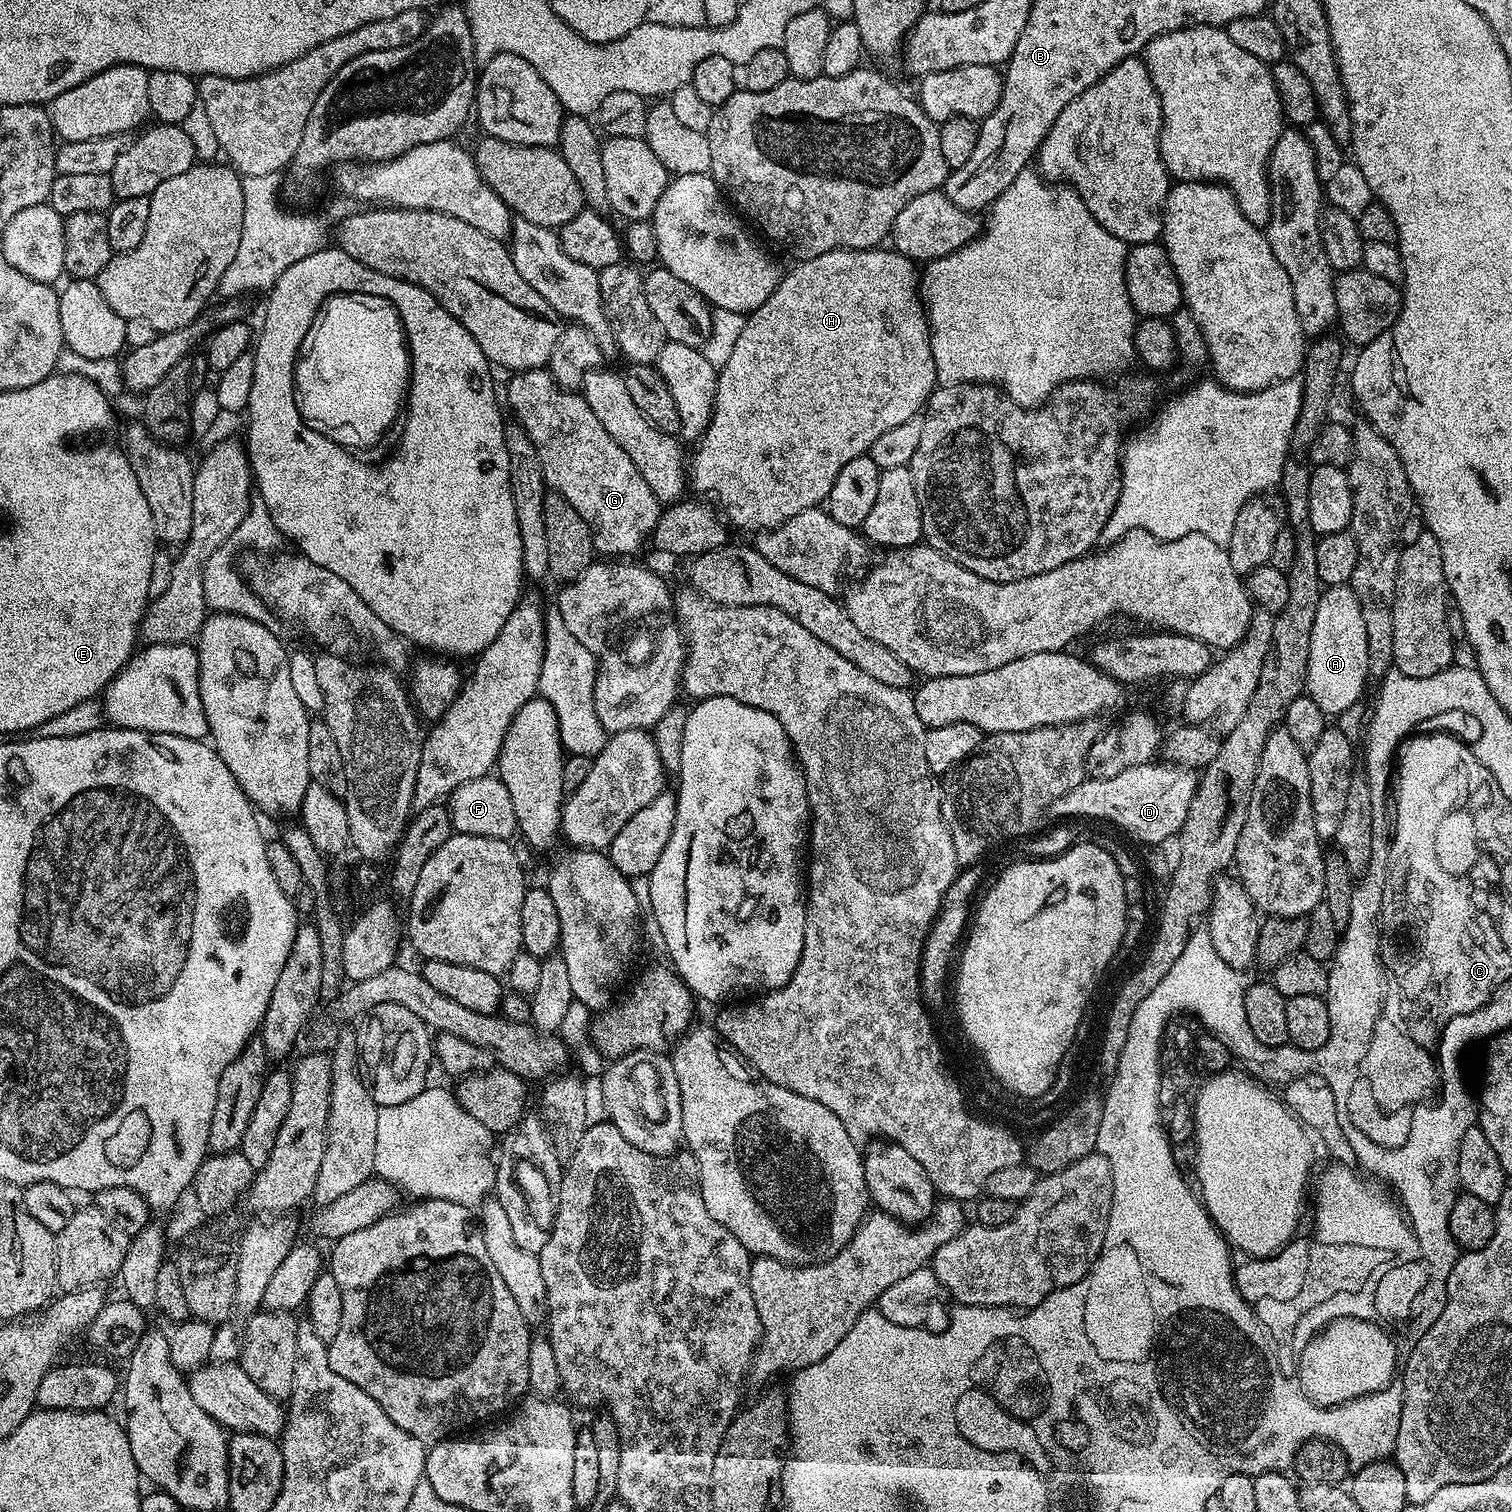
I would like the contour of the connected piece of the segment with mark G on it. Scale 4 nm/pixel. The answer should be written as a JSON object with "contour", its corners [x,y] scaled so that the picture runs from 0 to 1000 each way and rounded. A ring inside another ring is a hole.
{"contour":[[[362,243],[359,243],[349,243],[347,246],[341,247],[338,249],[339,252],[336,254],[336,267],[339,269],[341,280],[347,284],[347,286],[351,290],[351,292],[353,295],[353,298],[356,300],[356,306],[358,306],[358,313],[360,314],[360,319],[364,325],[370,325],[374,329],[374,332],[377,332],[377,335],[380,335],[380,337],[382,337],[382,340],[385,340],[385,343],[388,345],[388,348],[392,354],[392,362],[395,366],[400,365],[401,367],[405,368],[402,369],[415,369],[417,365],[423,364],[425,360],[429,359],[433,348],[435,345],[438,338],[437,331],[434,330],[433,326],[430,324],[430,321],[427,321],[427,316],[425,316],[425,313],[422,313],[422,308],[419,308],[419,306],[417,306],[417,300],[414,300],[414,298],[411,298],[411,295],[409,295],[409,292],[406,292],[406,290],[403,290],[403,287],[401,287],[401,284],[398,282],[398,279],[396,279],[396,276],[393,274],[393,271],[390,271],[390,269],[386,265],[386,261],[383,259],[370,257],[369,253],[365,249]]]}

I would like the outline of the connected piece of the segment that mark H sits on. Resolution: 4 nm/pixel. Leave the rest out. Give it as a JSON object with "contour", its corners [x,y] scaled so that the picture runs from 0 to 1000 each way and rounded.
{"contour":[[[580,163],[549,165],[546,168],[541,168],[541,171],[530,172],[526,177],[522,183],[521,181],[517,185],[508,199],[493,211],[491,221],[488,221],[488,226],[485,226],[485,231],[483,231],[480,242],[476,244],[471,277],[462,292],[463,300],[456,304],[457,322],[458,320],[463,325],[472,325],[476,330],[476,335],[481,346],[485,350],[493,349],[495,353],[514,349],[515,347],[519,347],[522,343],[530,340],[530,337],[544,334],[552,321],[552,316],[554,316],[554,311],[557,311],[560,306],[565,306],[565,303],[576,300],[579,291],[586,287],[586,284],[606,274],[620,256],[615,229],[616,221],[614,219],[614,208],[611,205],[611,199],[608,197],[607,177],[604,173],[589,163]]]}

